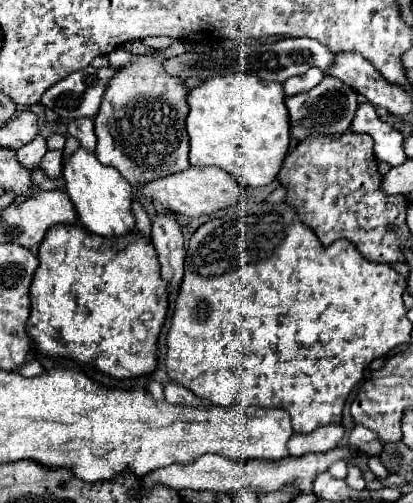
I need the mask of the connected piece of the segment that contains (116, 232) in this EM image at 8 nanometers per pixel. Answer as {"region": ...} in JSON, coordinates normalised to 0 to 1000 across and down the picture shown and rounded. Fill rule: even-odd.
{"region":[[[191,290],[172,310],[153,314],[153,358],[157,358],[157,382],[167,386],[191,425],[191,441],[215,461],[274,473],[327,457],[327,433],[317,421],[317,398],[322,398],[317,366],[308,366],[303,354],[293,354],[293,346],[278,334],[249,330],[235,318],[230,302]]]}

